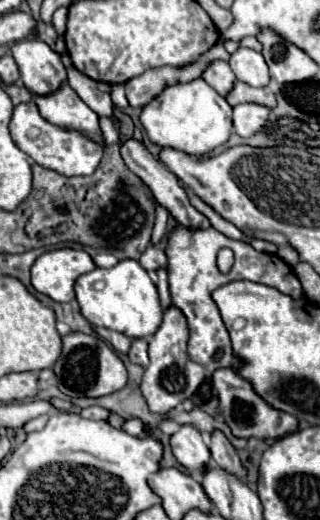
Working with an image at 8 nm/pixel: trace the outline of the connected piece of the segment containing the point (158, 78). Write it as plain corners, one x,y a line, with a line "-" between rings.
216,43
214,47
210,47
208,51
204,51
194,63
188,63
188,65
182,65
182,67
170,67
170,65
164,65
164,67
158,67
158,69
150,69
130,81
126,81
126,97
128,97
128,103
132,107
144,107
152,97
156,97
164,85
170,85
170,83
178,83
178,81
192,81
196,77
202,75
202,71
206,69
206,65
214,59
228,59
230,55
226,53
226,49

